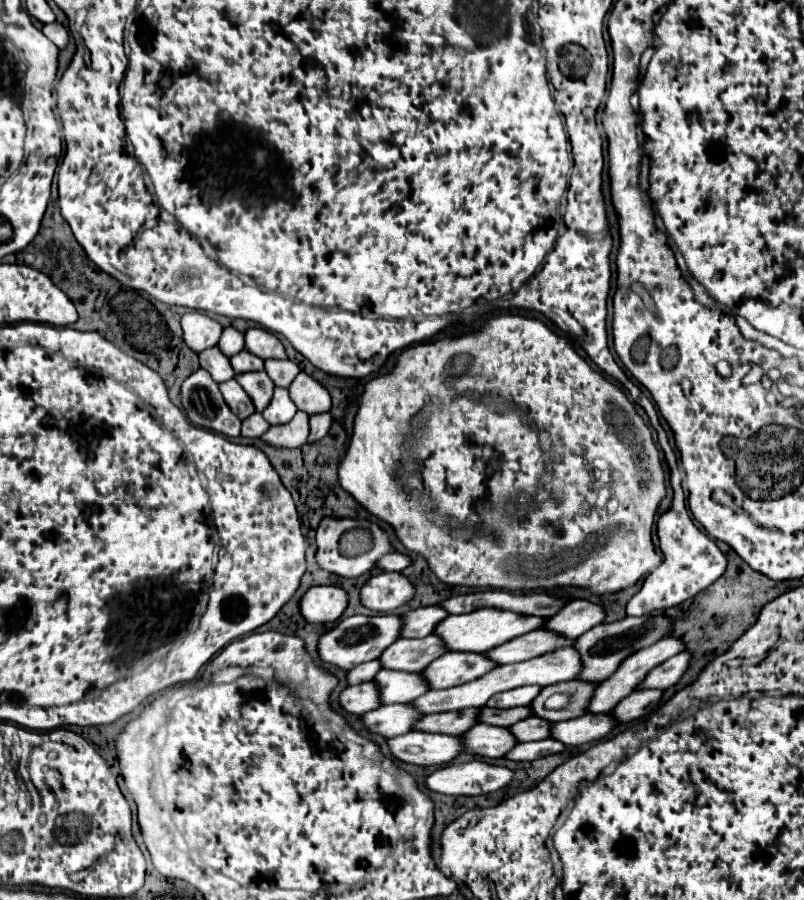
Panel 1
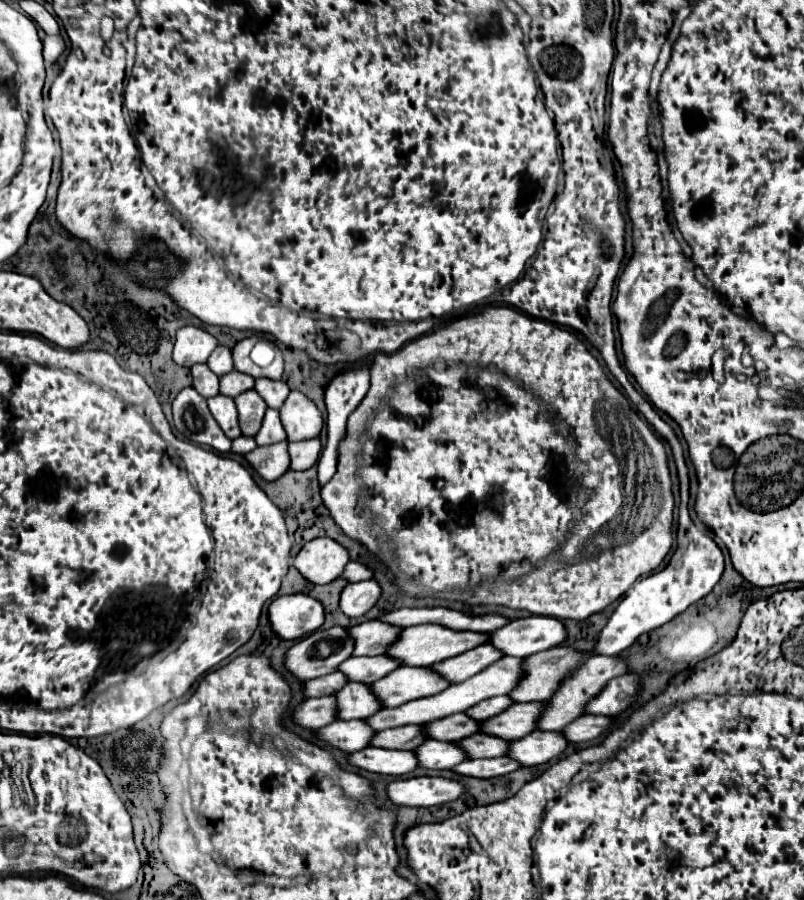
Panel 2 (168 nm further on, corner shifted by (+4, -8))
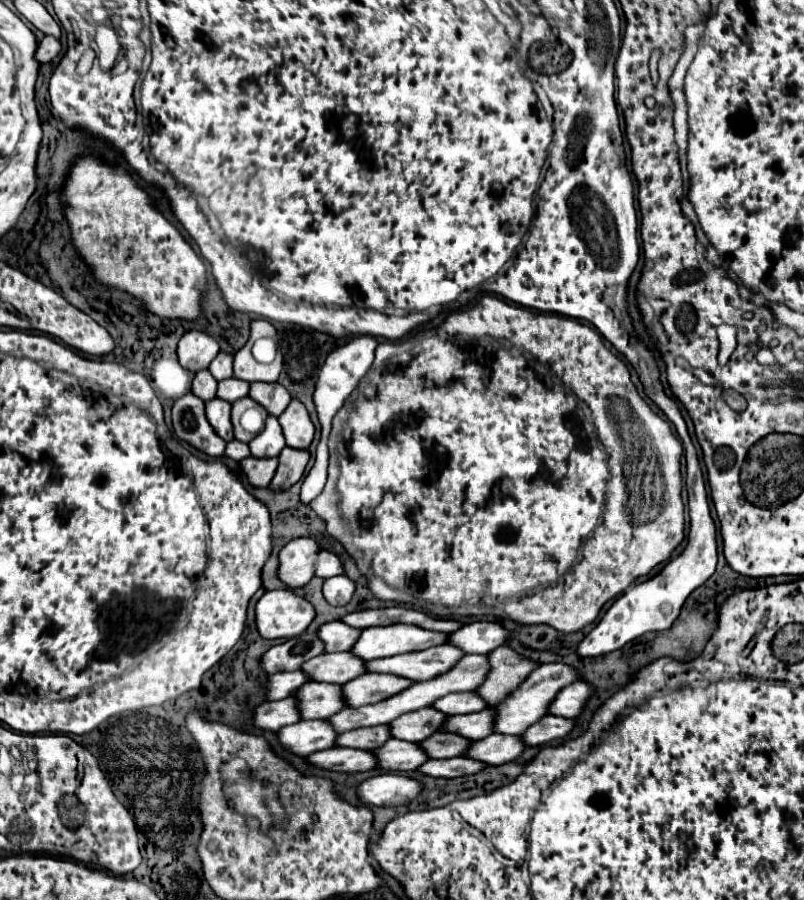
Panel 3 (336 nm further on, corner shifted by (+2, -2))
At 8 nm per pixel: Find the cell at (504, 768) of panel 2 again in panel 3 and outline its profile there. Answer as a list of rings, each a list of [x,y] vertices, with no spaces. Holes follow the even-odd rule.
[[[459,756],[459,758],[445,758],[445,760],[425,762],[419,770],[421,770],[423,774],[437,776],[437,778],[457,778],[457,776],[477,774],[477,772],[481,772],[483,768],[487,768],[485,762],[473,760],[473,758],[467,758],[467,756]]]

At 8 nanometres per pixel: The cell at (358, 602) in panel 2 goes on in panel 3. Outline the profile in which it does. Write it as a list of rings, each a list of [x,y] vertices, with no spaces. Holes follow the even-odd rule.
[[[333,576],[325,580],[323,596],[331,606],[345,606],[351,602],[353,594],[357,590],[357,584],[347,576]]]

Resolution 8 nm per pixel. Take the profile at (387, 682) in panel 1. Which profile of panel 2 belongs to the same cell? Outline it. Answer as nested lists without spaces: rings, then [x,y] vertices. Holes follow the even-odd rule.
[[[349,682],[337,696],[337,720],[363,720],[367,716],[373,716],[377,710],[381,710],[381,704],[377,704],[377,698],[371,694],[367,684]]]

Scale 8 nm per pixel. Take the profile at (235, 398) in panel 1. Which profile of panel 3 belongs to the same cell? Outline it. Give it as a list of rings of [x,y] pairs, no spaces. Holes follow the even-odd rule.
[[[213,398],[205,404],[209,424],[215,428],[215,432],[225,438],[225,442],[233,440],[233,424],[231,424],[231,404],[221,398]]]

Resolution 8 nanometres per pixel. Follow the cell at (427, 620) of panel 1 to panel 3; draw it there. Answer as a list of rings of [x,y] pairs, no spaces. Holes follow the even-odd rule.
[[[341,620],[335,622],[327,622],[319,628],[319,636],[327,642],[327,652],[349,652],[363,630],[353,628]]]

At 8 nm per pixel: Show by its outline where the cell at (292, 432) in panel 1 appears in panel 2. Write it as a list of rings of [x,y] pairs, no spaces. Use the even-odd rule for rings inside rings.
[[[287,440],[281,444],[271,444],[263,448],[255,448],[253,452],[245,454],[249,466],[267,482],[277,480],[289,470],[289,454],[287,454]]]

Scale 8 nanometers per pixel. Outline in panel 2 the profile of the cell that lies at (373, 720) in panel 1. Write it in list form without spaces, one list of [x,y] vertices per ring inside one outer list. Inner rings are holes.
[[[335,720],[333,724],[315,730],[315,736],[337,750],[357,752],[369,746],[373,730],[363,720]]]

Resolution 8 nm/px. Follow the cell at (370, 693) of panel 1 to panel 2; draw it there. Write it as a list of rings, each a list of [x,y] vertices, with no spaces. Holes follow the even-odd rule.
[[[335,696],[307,698],[291,714],[291,720],[301,728],[323,728],[335,720]]]

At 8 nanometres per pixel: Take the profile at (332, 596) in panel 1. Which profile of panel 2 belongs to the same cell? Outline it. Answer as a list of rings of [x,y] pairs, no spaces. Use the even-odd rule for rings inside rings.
[[[307,594],[277,596],[269,604],[269,624],[281,640],[299,640],[315,632],[323,620],[321,602]]]

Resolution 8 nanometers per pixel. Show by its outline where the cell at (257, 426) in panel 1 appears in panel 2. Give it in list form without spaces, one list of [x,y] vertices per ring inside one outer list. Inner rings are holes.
[[[239,436],[239,438],[235,438],[233,440],[233,446],[231,446],[231,452],[233,454],[247,454],[247,452],[251,452],[253,448],[257,448],[257,444],[255,444],[255,440],[253,438],[247,438],[247,436]]]

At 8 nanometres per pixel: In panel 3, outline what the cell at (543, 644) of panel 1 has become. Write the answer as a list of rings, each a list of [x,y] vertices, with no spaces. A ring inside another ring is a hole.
[[[443,644],[435,646],[431,650],[421,650],[421,652],[411,652],[411,654],[399,654],[391,658],[379,658],[379,660],[369,660],[367,670],[369,672],[387,672],[387,674],[397,674],[403,678],[411,678],[415,682],[437,678],[451,668],[457,666],[457,662],[463,658],[463,650],[453,644]]]

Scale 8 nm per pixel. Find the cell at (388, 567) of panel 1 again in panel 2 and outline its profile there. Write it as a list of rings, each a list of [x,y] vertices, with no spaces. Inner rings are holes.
[[[349,562],[347,568],[345,568],[345,572],[341,574],[341,578],[345,578],[347,582],[359,582],[359,580],[373,578],[373,572],[367,566],[359,564],[359,562]]]

